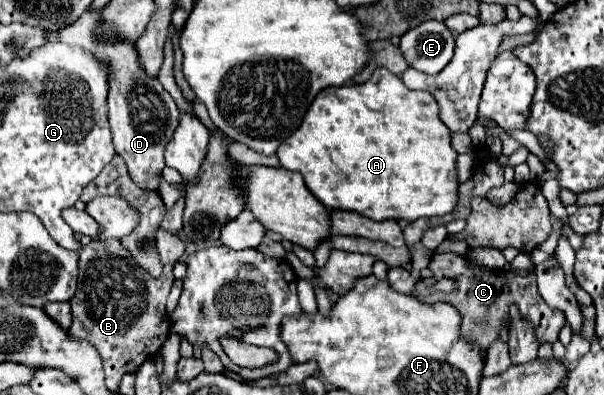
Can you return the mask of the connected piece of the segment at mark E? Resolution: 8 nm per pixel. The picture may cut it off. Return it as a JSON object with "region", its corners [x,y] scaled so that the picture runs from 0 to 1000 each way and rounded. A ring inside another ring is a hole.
{"region":[[[710,51],[667,86],[661,116],[677,167],[704,187],[727,187],[750,147],[753,101],[733,56]]]}

